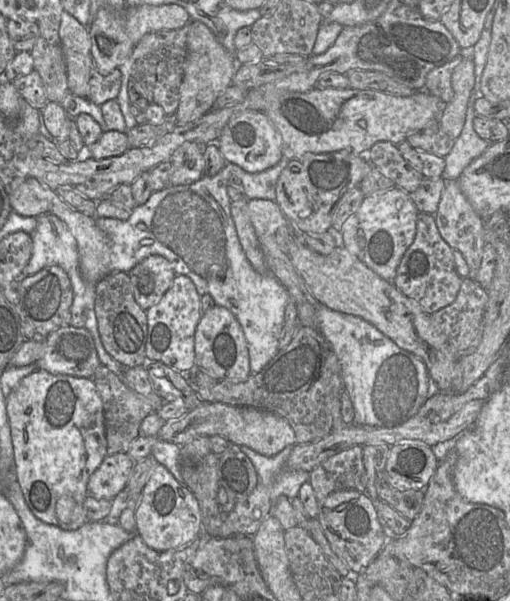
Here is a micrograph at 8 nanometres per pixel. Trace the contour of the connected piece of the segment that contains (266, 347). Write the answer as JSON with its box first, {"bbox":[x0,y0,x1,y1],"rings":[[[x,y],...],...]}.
{"bbox":[95,156,291,374],"rings":[[[283,156],[281,161],[277,165],[259,173],[249,173],[243,170],[241,167],[237,166],[236,164],[227,163],[225,167],[218,174],[214,176],[204,175],[199,180],[191,184],[168,186],[163,190],[153,192],[145,204],[138,205],[132,210],[132,214],[128,220],[122,221],[119,219],[104,218],[104,217],[97,217],[97,219],[95,219],[95,223],[97,227],[108,237],[111,243],[111,255],[110,255],[110,264],[109,264],[110,273],[119,272],[119,271],[129,273],[129,271],[133,267],[135,267],[138,263],[140,263],[142,260],[144,260],[148,256],[160,255],[165,257],[171,263],[176,275],[188,276],[195,284],[196,289],[201,296],[204,294],[209,294],[213,297],[216,305],[225,307],[228,310],[230,310],[239,321],[243,329],[245,338],[247,340],[251,374],[259,373],[277,354],[279,349],[281,332],[285,322],[285,308],[287,303],[291,299],[291,296],[287,291],[287,289],[270,272],[267,274],[260,274],[256,272],[252,267],[251,263],[249,262],[249,260],[247,259],[246,254],[240,244],[235,223],[231,214],[232,201],[228,194],[228,180],[231,174],[237,175],[242,180],[243,194],[248,200],[265,199],[265,200],[276,201],[276,183],[281,172],[287,166],[288,162],[289,160]]]}

